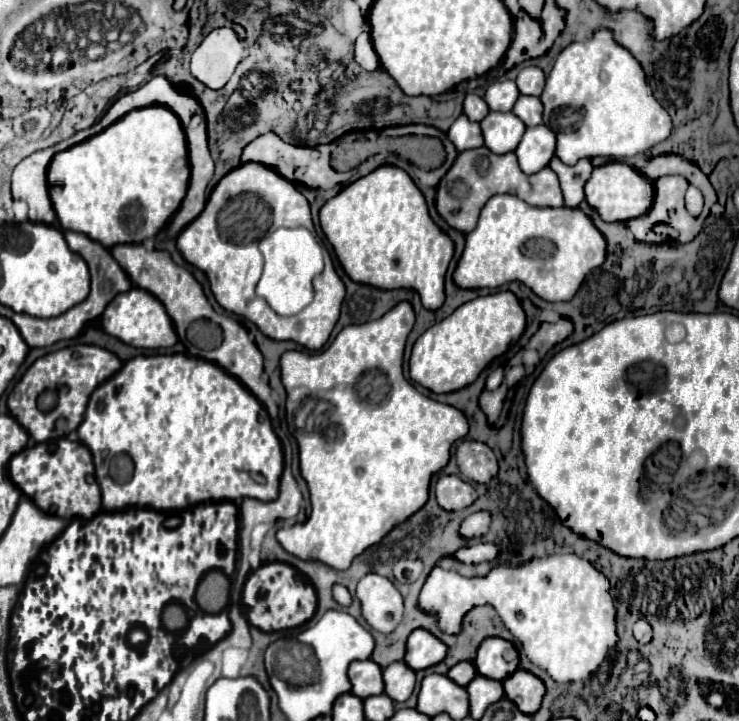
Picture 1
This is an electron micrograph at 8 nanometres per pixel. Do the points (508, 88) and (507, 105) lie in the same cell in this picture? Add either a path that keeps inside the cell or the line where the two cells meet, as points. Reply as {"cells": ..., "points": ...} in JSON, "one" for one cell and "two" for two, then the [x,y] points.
{"cells":"one","points":[[511,97]]}

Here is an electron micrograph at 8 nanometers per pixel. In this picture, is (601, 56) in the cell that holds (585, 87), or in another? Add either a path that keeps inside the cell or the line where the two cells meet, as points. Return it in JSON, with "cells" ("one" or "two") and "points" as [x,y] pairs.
{"cells":"one","points":[[595,71]]}

